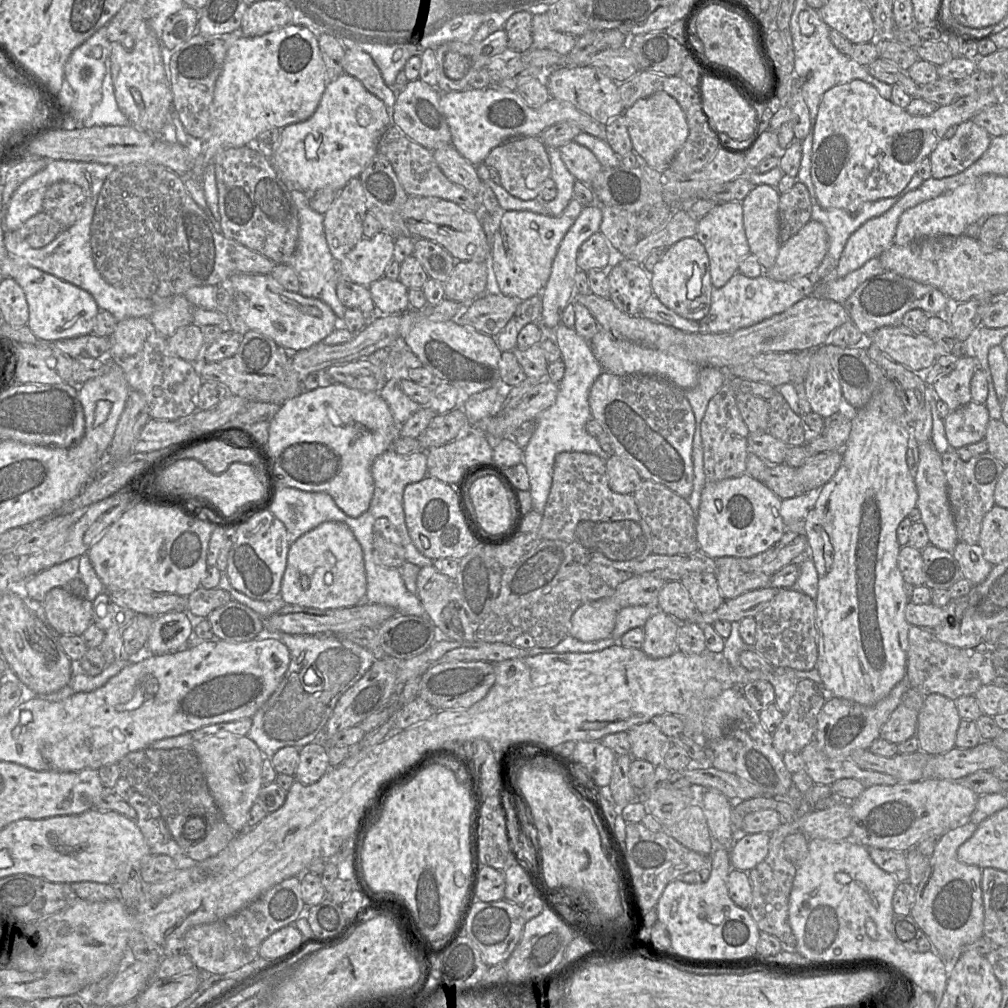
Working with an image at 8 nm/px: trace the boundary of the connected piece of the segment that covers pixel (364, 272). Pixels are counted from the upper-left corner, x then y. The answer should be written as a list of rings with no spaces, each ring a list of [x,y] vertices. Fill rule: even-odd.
[[[381,230],[371,238],[363,237],[338,263],[341,277],[369,287],[384,277],[393,260],[394,239]]]

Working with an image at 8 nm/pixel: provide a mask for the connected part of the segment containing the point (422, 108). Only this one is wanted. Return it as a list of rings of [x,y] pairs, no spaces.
[[[417,79],[408,81],[401,92],[397,92],[391,112],[391,124],[398,127],[410,140],[434,151],[451,144],[450,129],[440,106],[440,92]]]

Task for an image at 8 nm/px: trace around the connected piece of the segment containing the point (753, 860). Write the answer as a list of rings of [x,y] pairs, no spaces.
[[[766,832],[747,834],[736,840],[730,850],[732,868],[749,872],[767,856],[770,834]]]

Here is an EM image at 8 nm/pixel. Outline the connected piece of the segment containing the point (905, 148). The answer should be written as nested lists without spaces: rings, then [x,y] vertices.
[[[862,80],[832,87],[822,96],[813,134],[811,179],[819,204],[827,209],[853,210],[866,202],[898,195],[916,174],[919,163],[929,157],[950,127],[971,120],[983,109],[998,103],[1006,91],[990,89],[958,97],[929,115],[912,116],[906,109],[884,99],[874,86]]]

